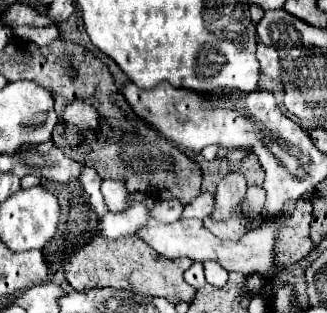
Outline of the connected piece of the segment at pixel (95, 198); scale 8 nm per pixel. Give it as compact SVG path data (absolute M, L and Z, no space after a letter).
M86 167L78 179L82 183L82 189L86 191L88 203L98 211L98 215L104 215L108 209L102 201L102 193L100 193L100 175L92 167Z

